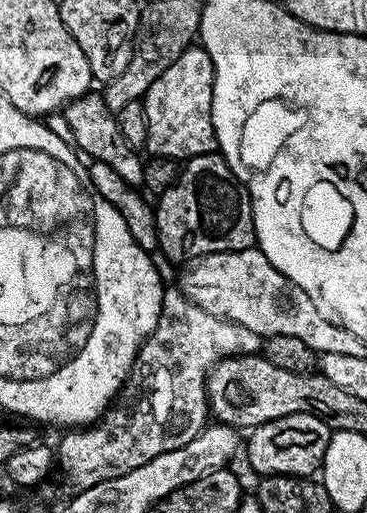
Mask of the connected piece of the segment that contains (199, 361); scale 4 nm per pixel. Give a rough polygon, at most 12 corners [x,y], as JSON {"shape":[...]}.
{"shape":[[167,286],[97,423],[70,429],[74,489],[124,477],[208,423],[206,376],[263,336]]}

